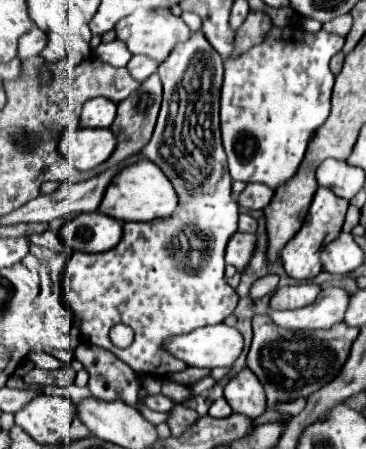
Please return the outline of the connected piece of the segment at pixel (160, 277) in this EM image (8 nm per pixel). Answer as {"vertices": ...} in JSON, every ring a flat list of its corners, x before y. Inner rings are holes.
{"vertices":[[202,30,192,32,192,36,176,48,172,48,168,60,158,66,158,74,164,86,164,100,162,110,154,128,152,140,144,146,144,154,150,162,158,164,160,170,172,180,174,188,180,192,180,206,178,210,162,220,154,222,126,222,124,224,124,236,120,244,108,252,92,254,92,252,72,252,70,260,64,266,62,274,62,300,64,304,74,312,74,316,80,320,80,334,88,344,102,346,116,354,122,362,126,362,134,372,138,374,152,374,152,376,168,376,170,372,180,372,186,368,182,360,172,358,162,350,162,342,168,336,174,334,186,334,200,326,220,324,226,316,230,316,238,304,238,294,234,288,228,286,224,278,224,248,228,244,228,238,238,230,238,204,234,202,230,194,232,178,228,174,226,154,220,142,220,124,218,124,218,102,220,102,220,86,222,86,222,58,220,54,208,44],[198,152,204,154,206,164,196,162],[192,170,208,170,208,176,198,186,192,184,190,178,186,178,184,172],[194,232,200,238,206,240,206,252,208,260,202,262,198,268,186,268,180,264,170,250,170,244,180,234],[114,324,126,324,134,330,134,342,120,350,116,348,108,332]]}

